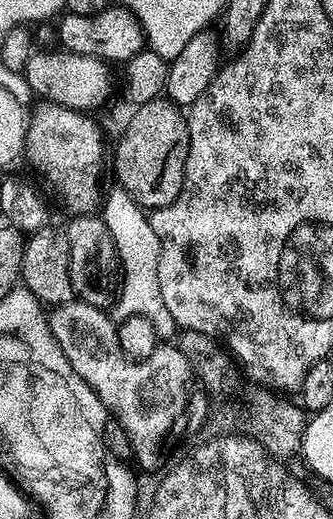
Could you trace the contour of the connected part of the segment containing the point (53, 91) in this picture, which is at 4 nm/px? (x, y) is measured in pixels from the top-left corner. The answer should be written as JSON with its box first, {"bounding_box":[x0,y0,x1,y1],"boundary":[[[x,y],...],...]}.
{"bounding_box":[23,51,111,111],"boundary":[[[66,51],[32,52],[23,68],[23,76],[27,78],[32,94],[44,102],[60,105],[66,109],[91,111],[99,109],[107,101],[111,91],[111,79],[107,75],[108,62],[100,57],[77,55]]]}

